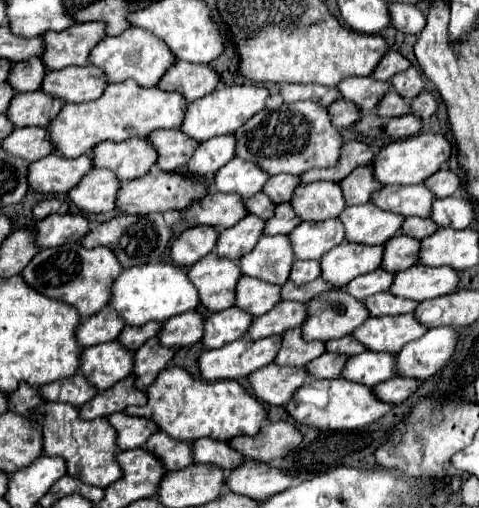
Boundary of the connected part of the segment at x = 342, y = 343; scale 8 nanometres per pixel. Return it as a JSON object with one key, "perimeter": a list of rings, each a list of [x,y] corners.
{"perimeter":[[[346,336],[346,338],[338,338],[338,340],[330,340],[326,342],[328,352],[340,352],[340,354],[348,354],[348,356],[356,356],[362,354],[364,350],[368,350],[362,342],[358,342],[354,336]]]}

